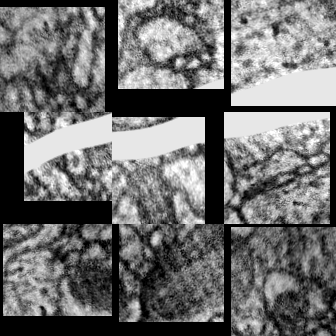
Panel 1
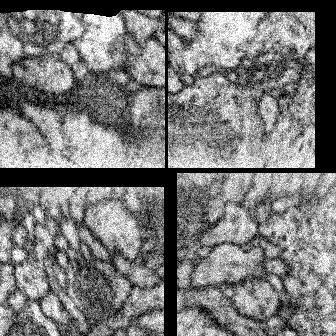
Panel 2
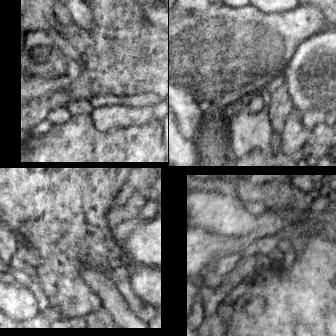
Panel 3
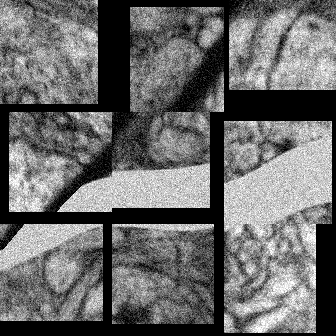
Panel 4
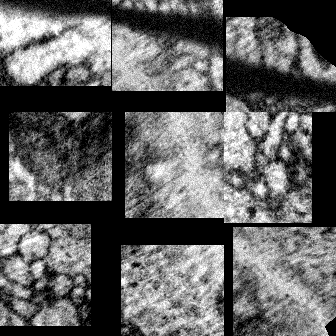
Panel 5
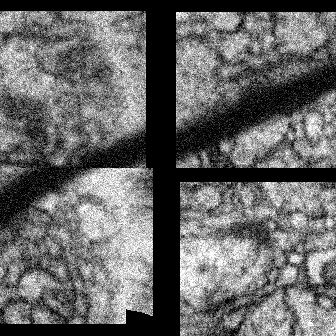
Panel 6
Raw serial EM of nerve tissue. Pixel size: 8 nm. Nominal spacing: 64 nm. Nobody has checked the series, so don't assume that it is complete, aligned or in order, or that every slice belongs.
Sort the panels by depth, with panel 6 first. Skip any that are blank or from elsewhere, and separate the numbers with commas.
6, 5, 4, 2, 1, 3

